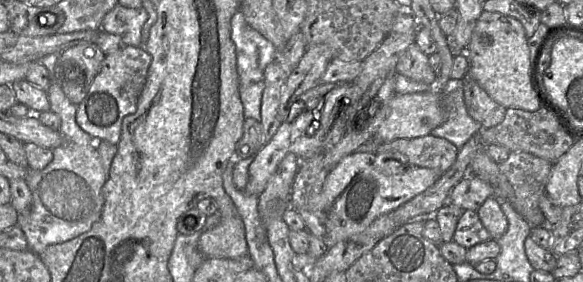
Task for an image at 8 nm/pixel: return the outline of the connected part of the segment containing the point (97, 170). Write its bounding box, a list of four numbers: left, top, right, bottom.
[17,57,107,254]

